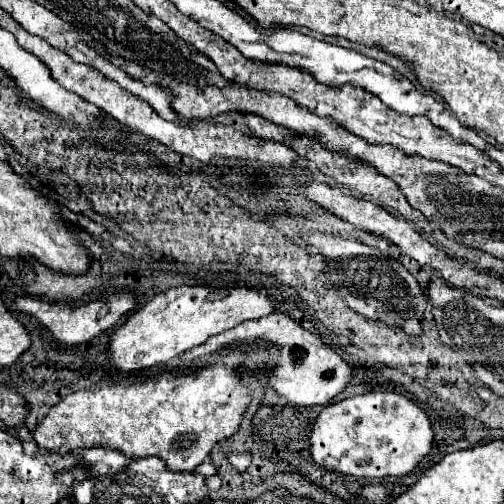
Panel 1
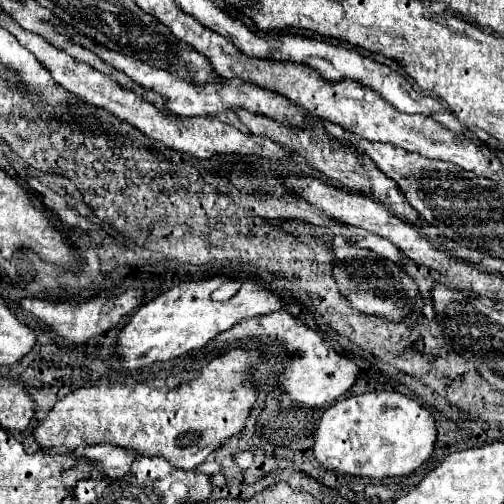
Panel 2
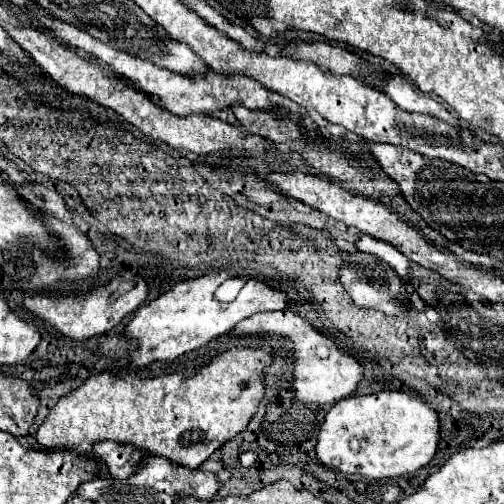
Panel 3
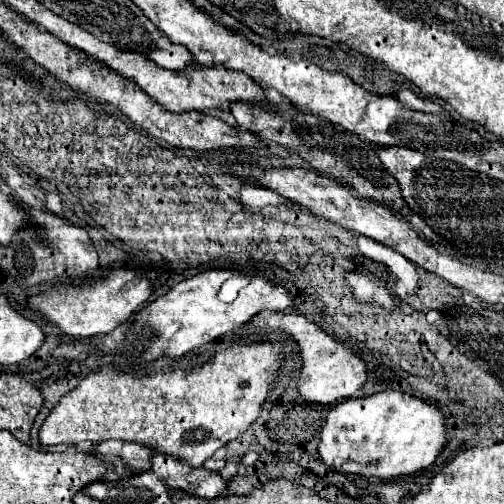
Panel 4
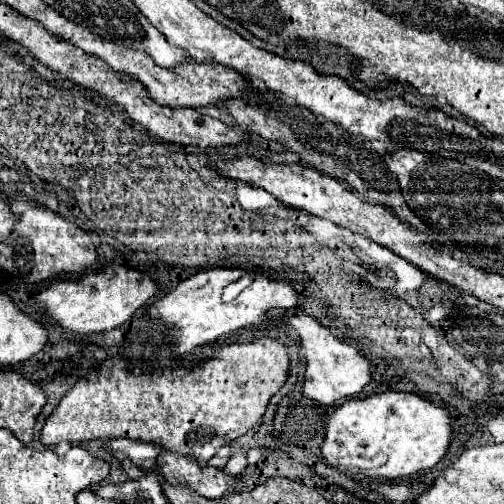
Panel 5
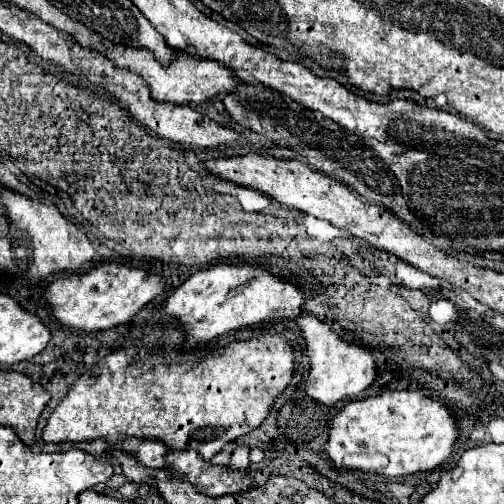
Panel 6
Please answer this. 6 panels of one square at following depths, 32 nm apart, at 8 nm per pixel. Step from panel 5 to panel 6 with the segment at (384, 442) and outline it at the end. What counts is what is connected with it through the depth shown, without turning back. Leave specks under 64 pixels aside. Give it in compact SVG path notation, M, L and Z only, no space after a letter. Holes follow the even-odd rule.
M420 390L382 392L364 400L348 402L334 418L326 454L332 462L344 462L348 454L384 454L388 466L380 470L390 478L434 470L452 454L458 438L456 414L442 402Z

